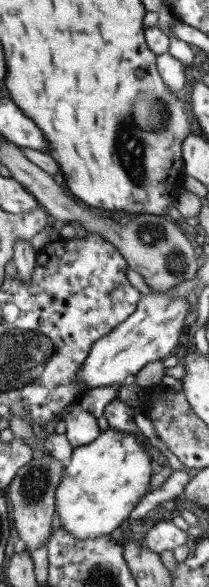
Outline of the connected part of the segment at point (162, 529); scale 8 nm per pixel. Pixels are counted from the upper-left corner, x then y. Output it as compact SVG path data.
M159 520L145 532L141 543L147 549L160 553L162 550L173 550L176 546L185 544L186 539L185 531L173 525L172 521Z

